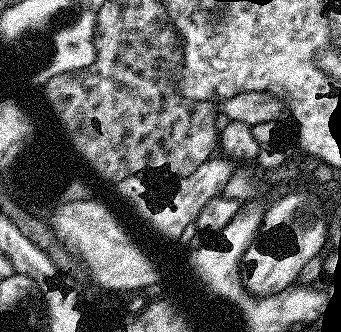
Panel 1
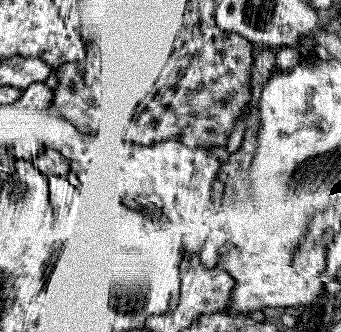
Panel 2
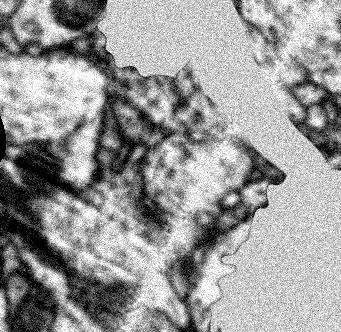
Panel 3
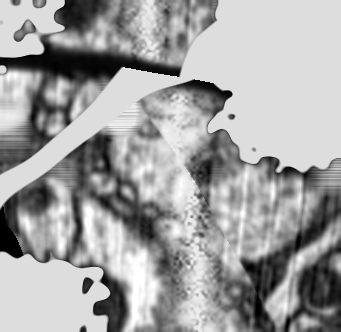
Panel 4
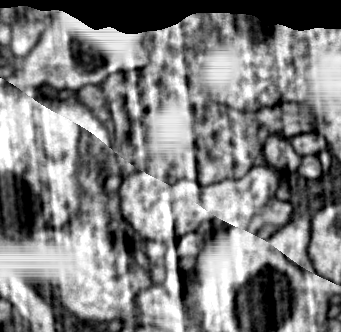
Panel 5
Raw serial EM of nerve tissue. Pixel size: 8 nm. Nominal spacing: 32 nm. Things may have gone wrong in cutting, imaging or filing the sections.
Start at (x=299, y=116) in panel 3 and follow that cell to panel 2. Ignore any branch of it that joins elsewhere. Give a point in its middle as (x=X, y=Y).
(x=34, y=101)

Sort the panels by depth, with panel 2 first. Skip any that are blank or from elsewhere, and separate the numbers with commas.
2, 1, 5, 4, 3

